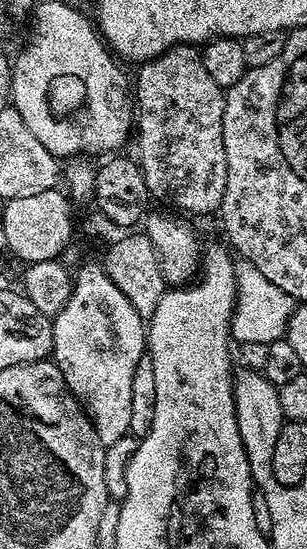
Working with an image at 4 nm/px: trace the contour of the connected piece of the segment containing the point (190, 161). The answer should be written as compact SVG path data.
M174 44L153 60L144 61L137 72L135 90L135 138L148 195L166 200L182 213L213 212L220 209L227 184L227 156L223 150L223 106L225 93L207 74L201 53L192 44Z

